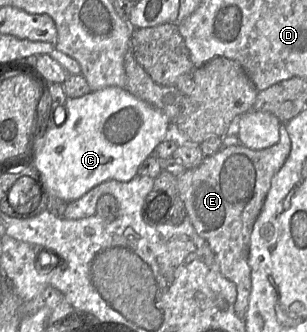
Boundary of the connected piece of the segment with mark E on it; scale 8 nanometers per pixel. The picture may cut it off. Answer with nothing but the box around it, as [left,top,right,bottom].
[177,124,291,316]

